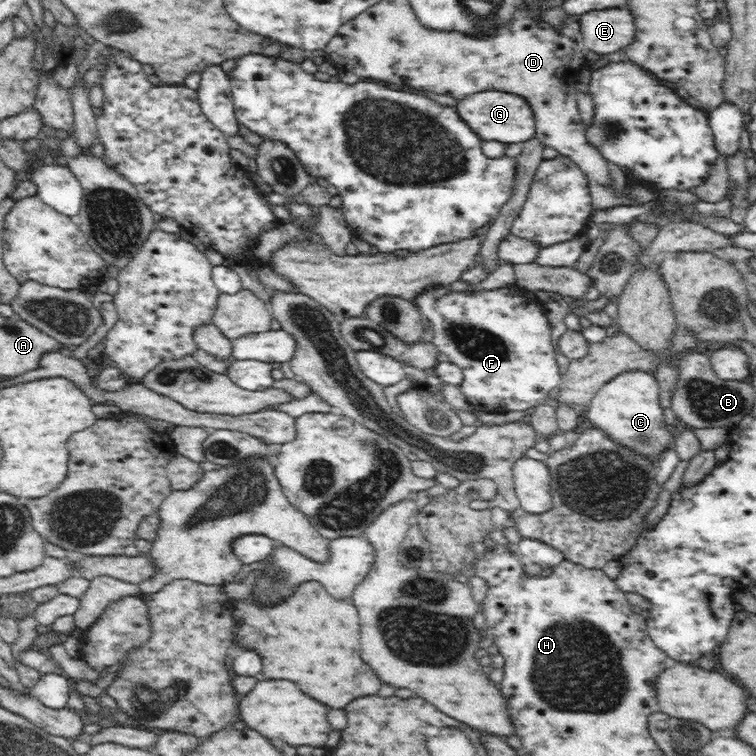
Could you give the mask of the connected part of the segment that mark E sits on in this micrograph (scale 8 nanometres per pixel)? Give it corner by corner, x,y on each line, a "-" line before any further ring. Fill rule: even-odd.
626,7
585,12
578,21
584,44
592,52
612,54
635,40
635,20

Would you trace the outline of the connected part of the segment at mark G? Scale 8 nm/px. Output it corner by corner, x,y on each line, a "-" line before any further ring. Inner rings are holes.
478,92
458,102
456,112
464,116
464,122
482,140
498,140
504,145
509,145
526,143
535,136
535,113
522,96
514,96
508,92

